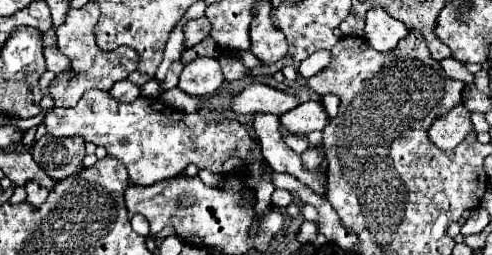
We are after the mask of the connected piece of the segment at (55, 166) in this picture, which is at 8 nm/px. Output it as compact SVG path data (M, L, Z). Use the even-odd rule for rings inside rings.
M44 135L34 145L32 157L48 173L48 177L60 181L70 175L78 175L84 169L84 141L78 137L58 139L54 135Z

